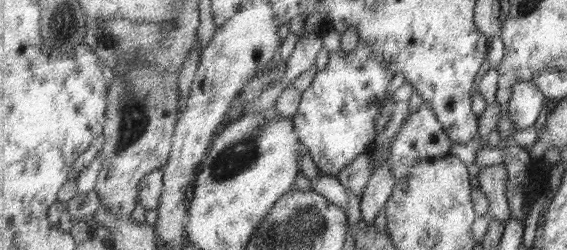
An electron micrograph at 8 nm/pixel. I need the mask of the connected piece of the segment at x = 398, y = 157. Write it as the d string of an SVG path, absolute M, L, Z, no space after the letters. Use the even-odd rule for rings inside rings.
M423 101L423 104L415 113L409 114L396 133L397 136L393 138L391 144L384 147L373 145L366 154L373 169L377 167L375 161L383 161L385 165L389 165L393 169L393 175L397 177L398 181L403 177L409 177L409 173L421 161L439 159L439 157L445 157L452 153L452 139L445 132L445 127L441 124L440 119L437 118L436 111L433 110L429 102ZM385 155L387 155L387 158L385 158Z

